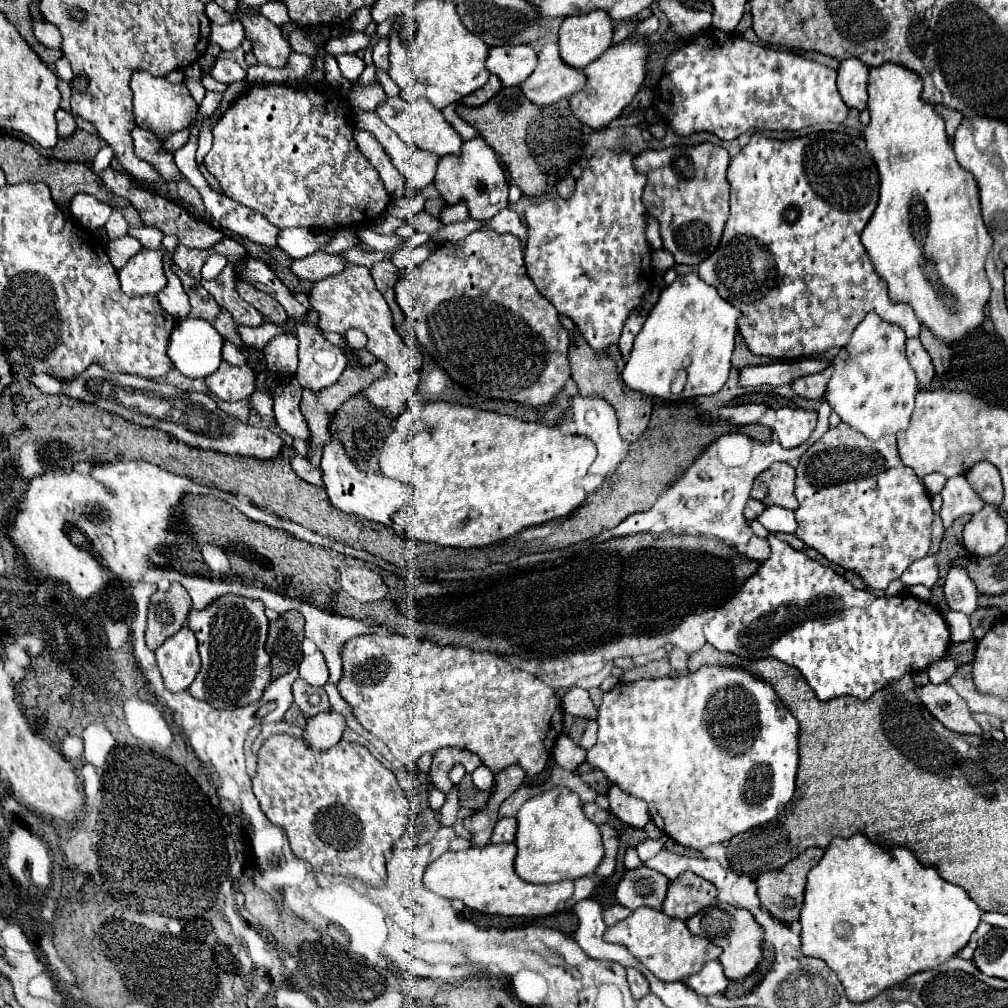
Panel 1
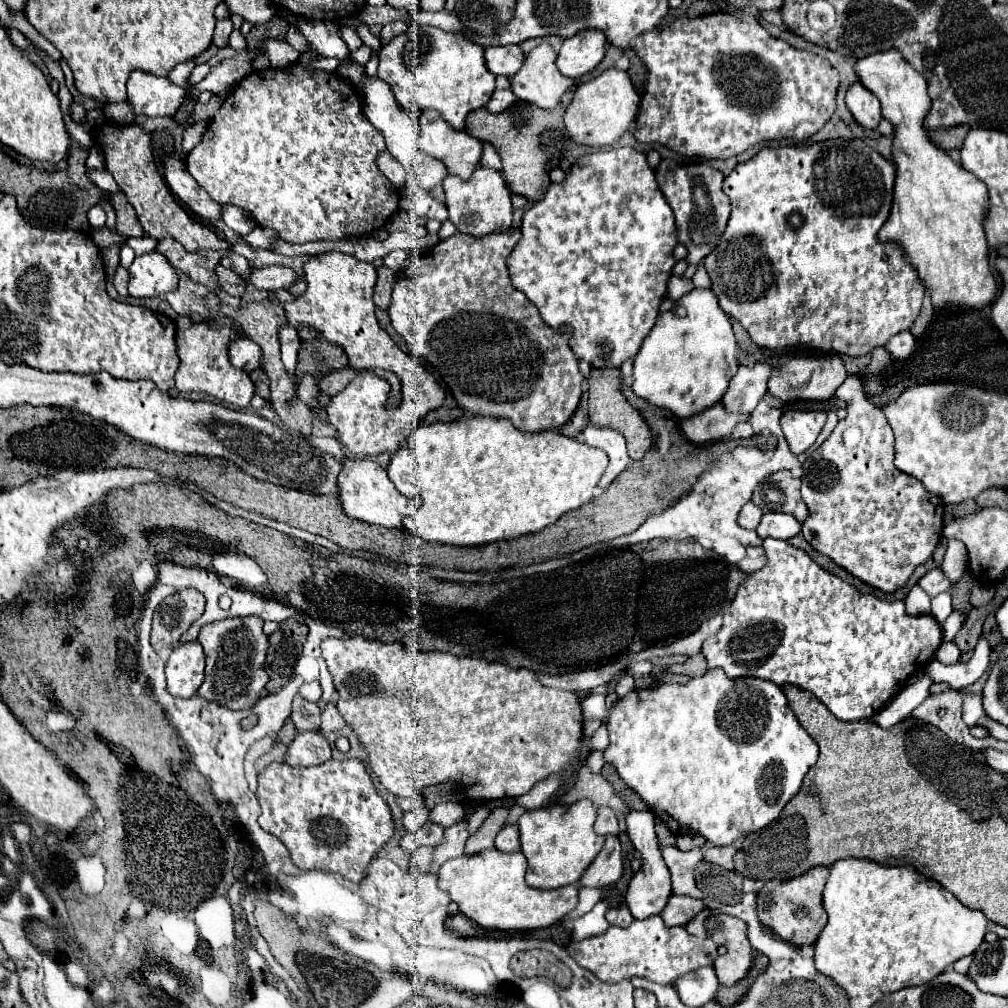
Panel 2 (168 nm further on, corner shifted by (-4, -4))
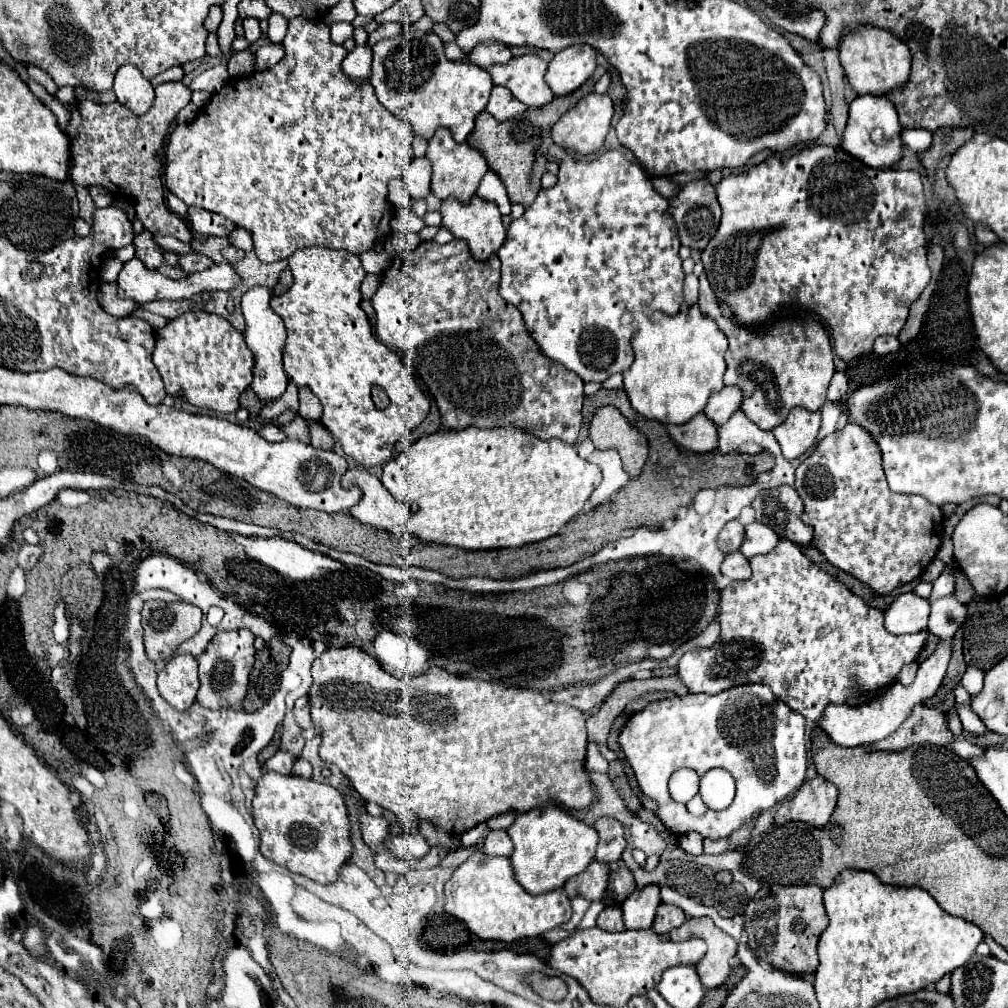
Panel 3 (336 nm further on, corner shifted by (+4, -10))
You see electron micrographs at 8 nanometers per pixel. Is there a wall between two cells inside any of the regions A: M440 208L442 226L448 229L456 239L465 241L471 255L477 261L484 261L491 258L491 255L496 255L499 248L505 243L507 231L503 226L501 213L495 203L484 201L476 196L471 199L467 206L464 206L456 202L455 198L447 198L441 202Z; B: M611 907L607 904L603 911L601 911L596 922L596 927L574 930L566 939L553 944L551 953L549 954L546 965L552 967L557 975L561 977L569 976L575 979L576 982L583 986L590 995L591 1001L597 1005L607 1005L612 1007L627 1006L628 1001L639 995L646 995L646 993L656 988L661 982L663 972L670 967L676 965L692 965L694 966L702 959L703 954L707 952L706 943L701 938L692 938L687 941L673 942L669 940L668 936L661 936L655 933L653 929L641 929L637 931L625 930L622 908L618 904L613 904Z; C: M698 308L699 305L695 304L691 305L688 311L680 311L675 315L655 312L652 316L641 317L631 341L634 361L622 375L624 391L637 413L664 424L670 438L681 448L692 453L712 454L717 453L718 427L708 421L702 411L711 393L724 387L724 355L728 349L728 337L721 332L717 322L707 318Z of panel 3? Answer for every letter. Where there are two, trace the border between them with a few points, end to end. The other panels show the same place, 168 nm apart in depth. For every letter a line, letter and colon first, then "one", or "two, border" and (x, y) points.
A: one
B: two, border (596, 926), (608, 931), (624, 930)
C: two, border (701, 413), (695, 414), (681, 424), (667, 423), (665, 425)

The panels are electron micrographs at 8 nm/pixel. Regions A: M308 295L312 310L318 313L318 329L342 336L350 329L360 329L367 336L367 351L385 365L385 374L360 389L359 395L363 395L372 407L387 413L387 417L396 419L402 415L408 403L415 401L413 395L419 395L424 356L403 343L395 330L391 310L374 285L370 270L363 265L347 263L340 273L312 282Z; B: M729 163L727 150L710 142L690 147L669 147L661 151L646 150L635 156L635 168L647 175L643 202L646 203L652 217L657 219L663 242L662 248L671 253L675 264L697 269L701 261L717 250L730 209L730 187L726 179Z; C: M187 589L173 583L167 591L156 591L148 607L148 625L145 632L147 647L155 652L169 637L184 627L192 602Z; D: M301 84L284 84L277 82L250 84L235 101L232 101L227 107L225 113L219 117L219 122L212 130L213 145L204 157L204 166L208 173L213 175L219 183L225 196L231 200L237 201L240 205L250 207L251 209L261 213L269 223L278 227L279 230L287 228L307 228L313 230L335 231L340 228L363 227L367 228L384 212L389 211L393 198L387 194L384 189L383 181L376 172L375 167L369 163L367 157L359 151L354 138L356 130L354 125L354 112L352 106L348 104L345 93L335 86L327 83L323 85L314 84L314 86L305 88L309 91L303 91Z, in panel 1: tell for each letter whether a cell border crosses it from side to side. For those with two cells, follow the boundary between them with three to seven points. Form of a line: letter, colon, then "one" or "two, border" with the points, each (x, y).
A: one
B: one
C: one
D: one

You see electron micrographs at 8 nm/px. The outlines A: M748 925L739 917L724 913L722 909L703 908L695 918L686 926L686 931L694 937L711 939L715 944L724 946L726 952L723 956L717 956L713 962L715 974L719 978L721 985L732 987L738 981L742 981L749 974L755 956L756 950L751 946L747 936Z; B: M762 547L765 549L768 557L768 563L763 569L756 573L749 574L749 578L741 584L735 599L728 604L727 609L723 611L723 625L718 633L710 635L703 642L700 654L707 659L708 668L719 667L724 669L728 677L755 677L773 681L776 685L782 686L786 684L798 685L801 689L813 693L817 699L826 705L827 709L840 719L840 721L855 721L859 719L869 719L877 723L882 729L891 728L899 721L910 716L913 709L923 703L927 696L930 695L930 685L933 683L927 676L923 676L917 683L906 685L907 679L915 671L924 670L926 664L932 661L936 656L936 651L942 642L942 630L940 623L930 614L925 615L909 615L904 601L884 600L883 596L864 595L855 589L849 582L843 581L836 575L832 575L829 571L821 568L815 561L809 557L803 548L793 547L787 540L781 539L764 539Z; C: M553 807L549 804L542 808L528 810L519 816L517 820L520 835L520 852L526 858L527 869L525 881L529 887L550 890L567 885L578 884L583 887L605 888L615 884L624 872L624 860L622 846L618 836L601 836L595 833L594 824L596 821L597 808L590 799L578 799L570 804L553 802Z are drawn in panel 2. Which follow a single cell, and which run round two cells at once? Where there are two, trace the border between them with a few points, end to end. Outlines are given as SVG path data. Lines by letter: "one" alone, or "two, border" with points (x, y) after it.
A: one
B: two, border (906, 685), (888, 701), (872, 719)
C: two, border (606, 836), (602, 847), (580, 877), (579, 884)

